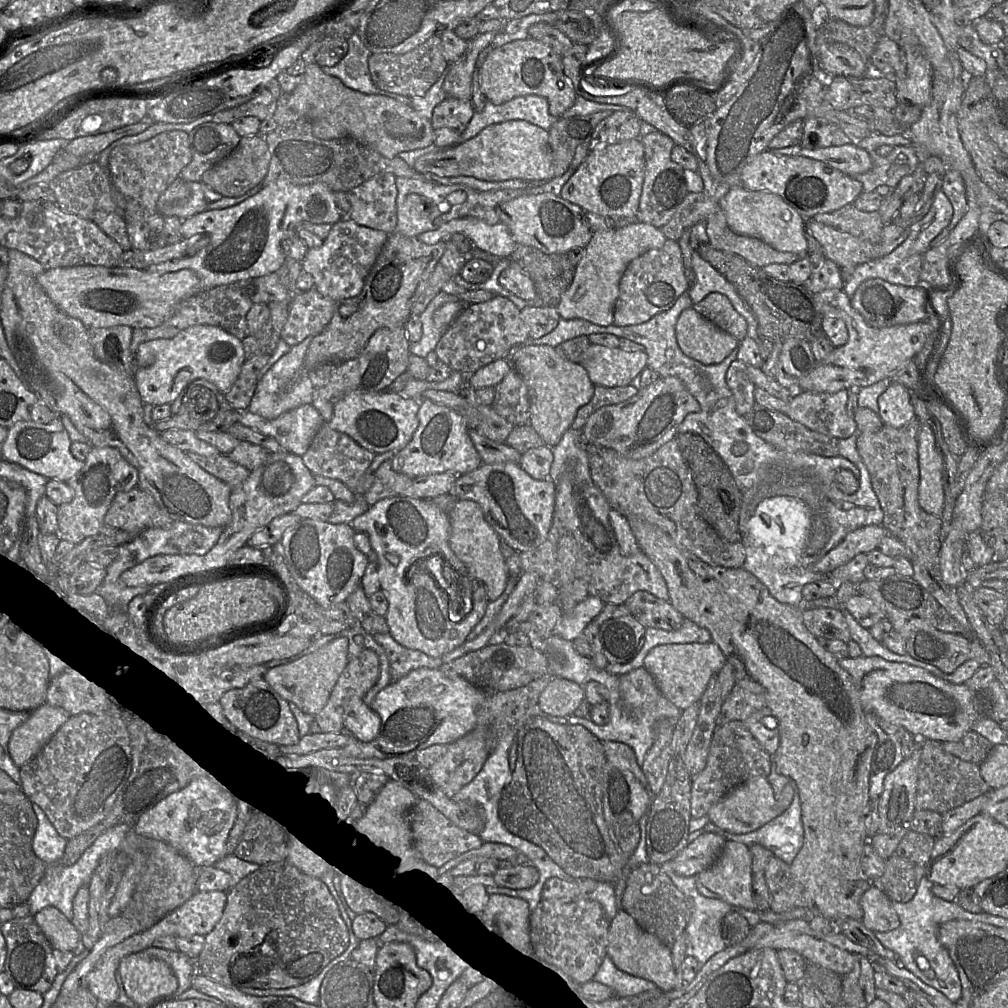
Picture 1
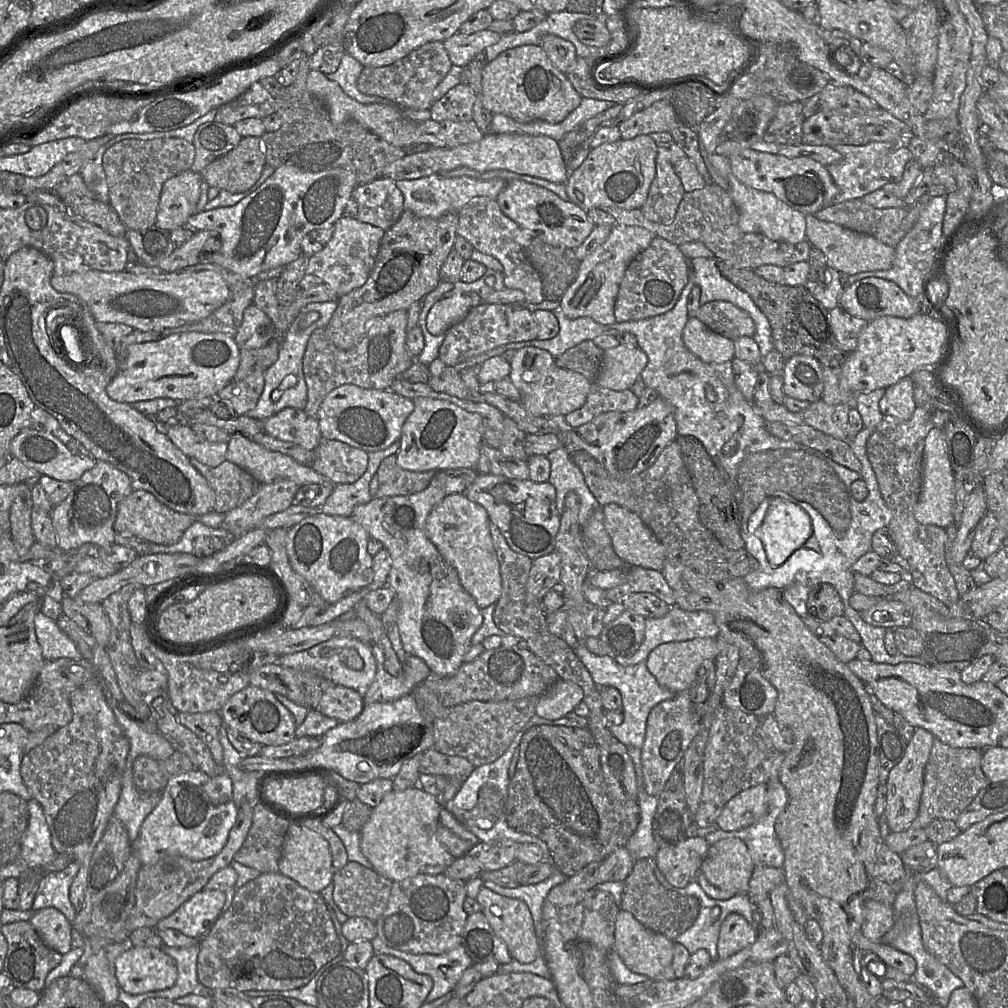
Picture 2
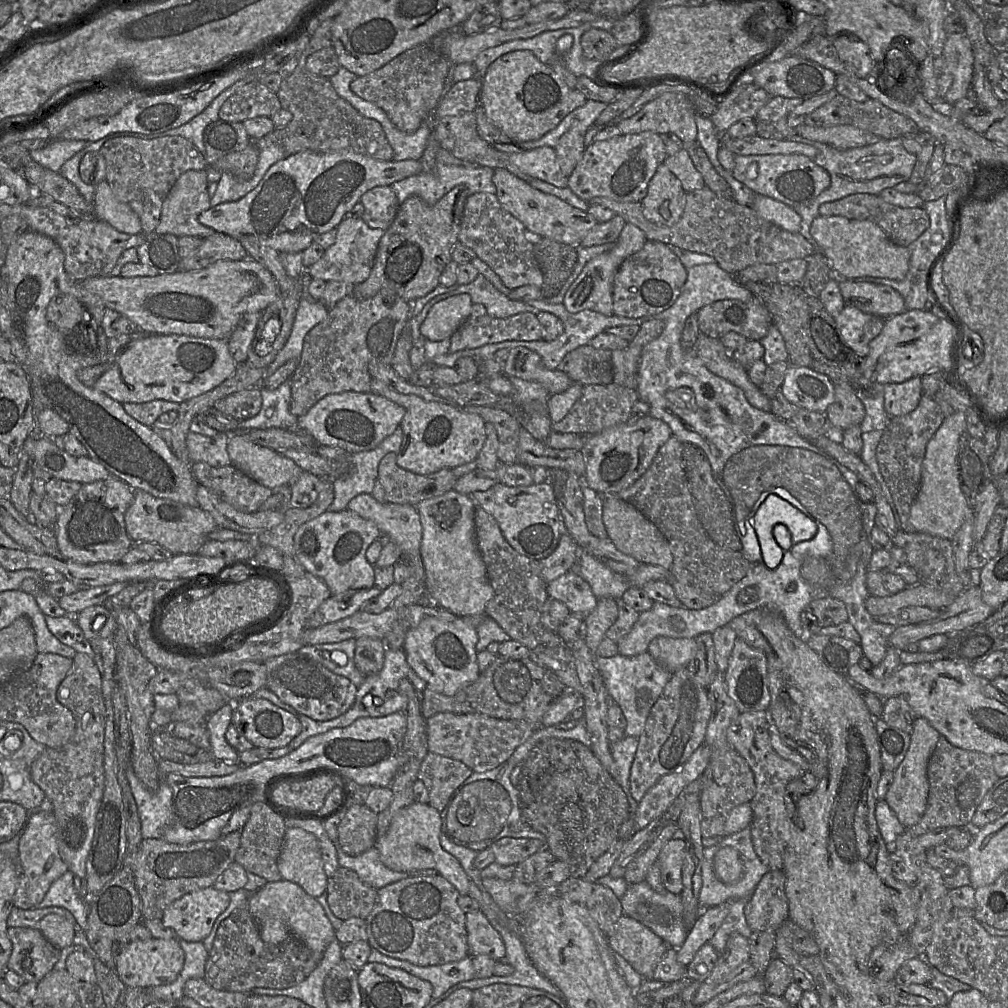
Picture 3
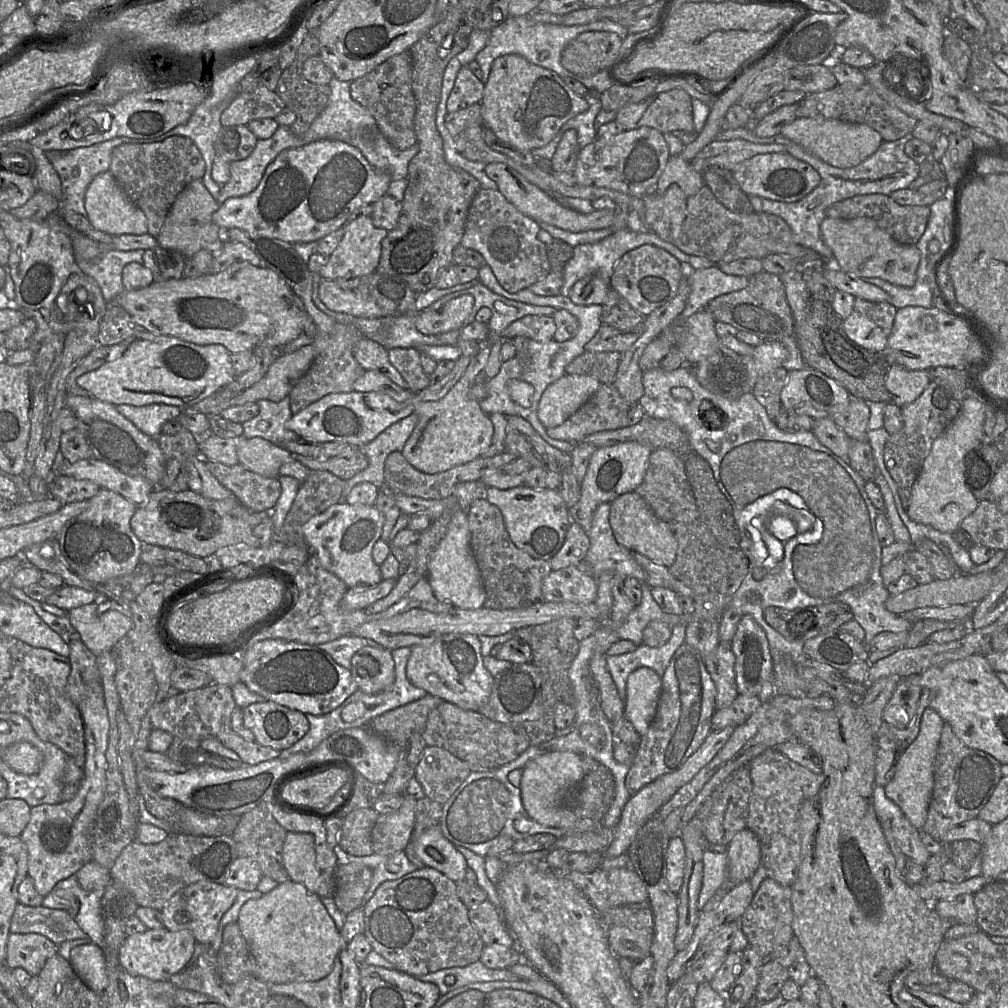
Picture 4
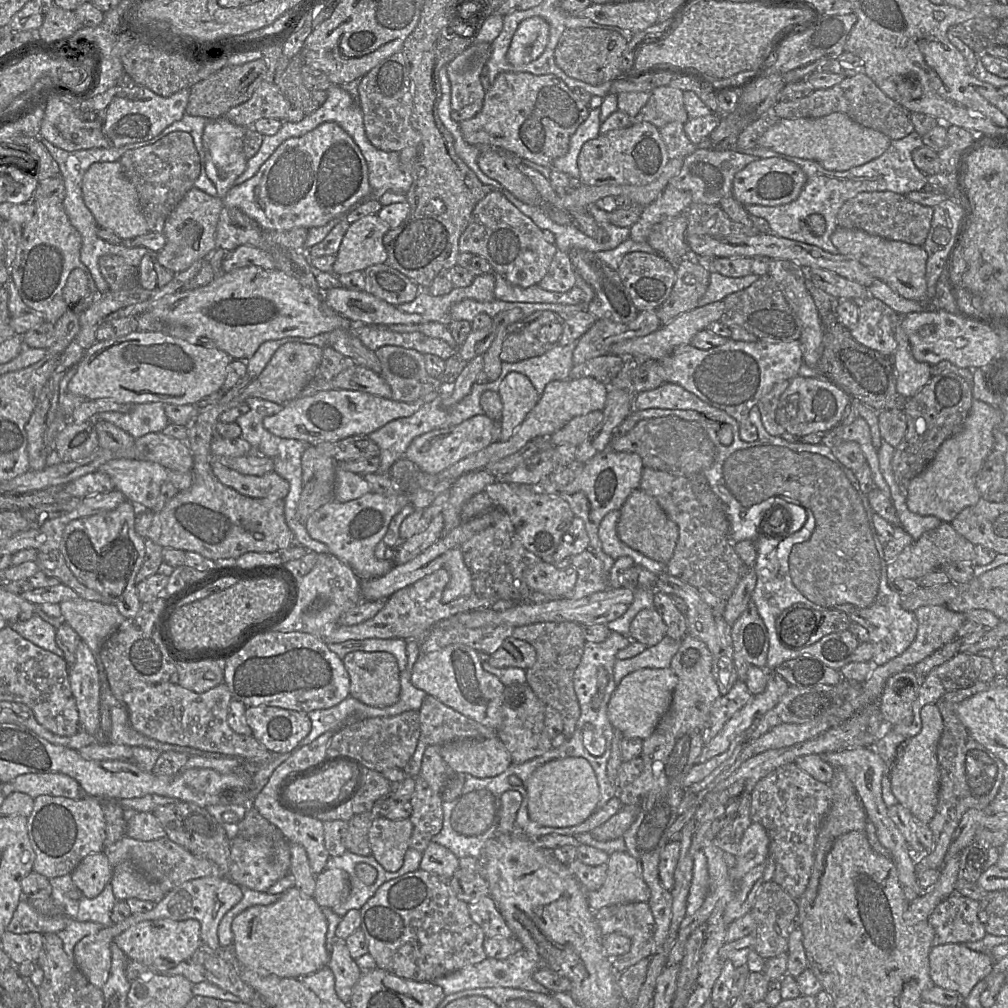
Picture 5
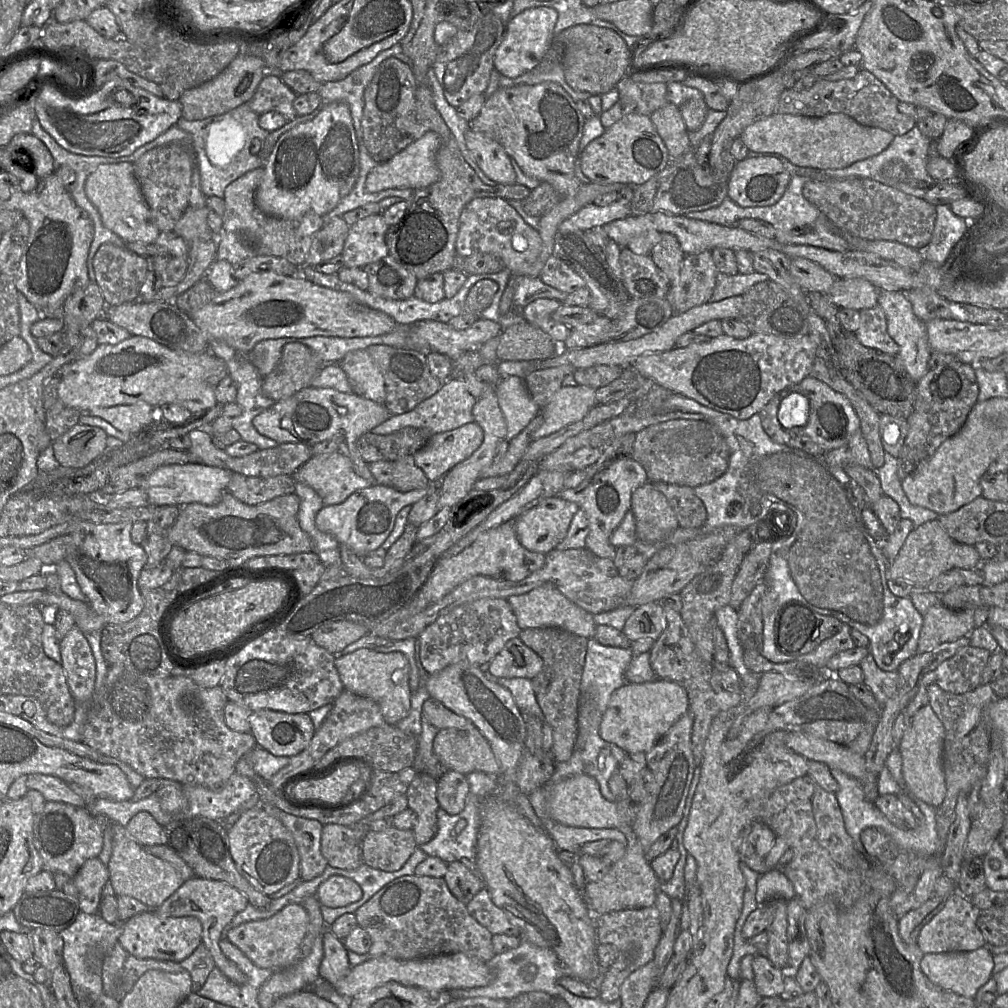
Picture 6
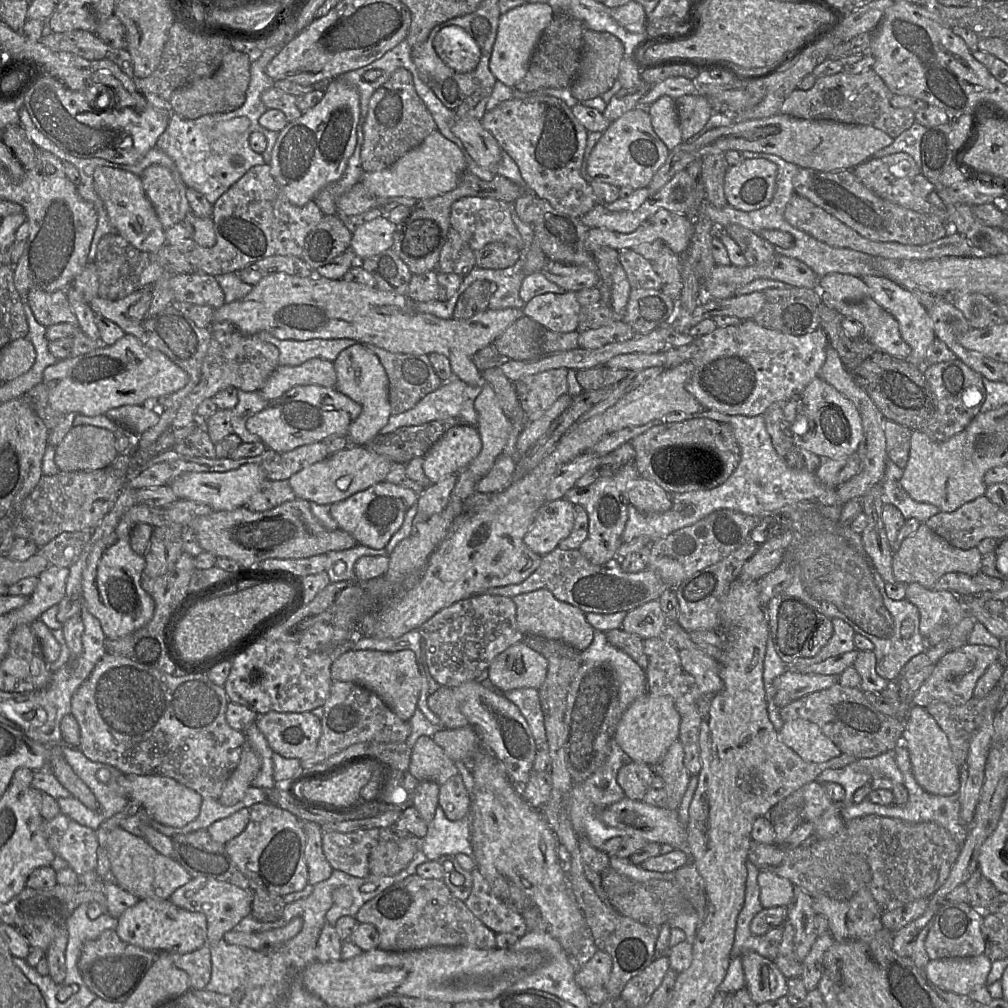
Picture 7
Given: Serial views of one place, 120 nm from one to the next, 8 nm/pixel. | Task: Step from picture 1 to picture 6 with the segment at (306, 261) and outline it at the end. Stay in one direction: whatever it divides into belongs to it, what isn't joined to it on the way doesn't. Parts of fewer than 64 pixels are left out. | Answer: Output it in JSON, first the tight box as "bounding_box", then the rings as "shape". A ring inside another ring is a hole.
{"bounding_box":[341,214,389,267],"shape":[[[382,214],[369,215],[351,225],[341,254],[344,267],[364,267],[387,256],[388,248],[385,242],[385,233],[388,227],[389,225],[384,220]]]}

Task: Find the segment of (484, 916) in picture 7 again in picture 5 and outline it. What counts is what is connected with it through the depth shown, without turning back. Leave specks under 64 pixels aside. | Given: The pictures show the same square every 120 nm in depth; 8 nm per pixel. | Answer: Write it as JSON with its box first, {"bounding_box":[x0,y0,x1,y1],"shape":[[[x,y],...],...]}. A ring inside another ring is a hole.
{"bounding_box":[468,895,514,938],"shape":[[[490,895],[468,904],[471,919],[482,929],[486,938],[514,937]]]}

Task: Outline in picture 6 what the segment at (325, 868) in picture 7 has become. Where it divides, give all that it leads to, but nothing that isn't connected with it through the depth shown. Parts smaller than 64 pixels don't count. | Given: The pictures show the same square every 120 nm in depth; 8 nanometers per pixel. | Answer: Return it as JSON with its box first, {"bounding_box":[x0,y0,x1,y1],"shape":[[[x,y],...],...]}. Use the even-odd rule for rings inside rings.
{"bounding_box":[262,805,328,882],"shape":[[[270,805],[262,806],[290,831],[300,856],[302,882],[321,875],[328,865],[321,853],[323,825],[317,820],[297,817]]]}

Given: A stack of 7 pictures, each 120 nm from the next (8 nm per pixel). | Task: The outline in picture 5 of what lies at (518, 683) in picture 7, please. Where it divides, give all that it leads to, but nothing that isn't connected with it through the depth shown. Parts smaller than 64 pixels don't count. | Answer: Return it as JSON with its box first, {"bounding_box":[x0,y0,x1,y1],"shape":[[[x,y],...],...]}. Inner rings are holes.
{"bounding_box":[488,636,536,670],"shape":[[[510,636],[489,656],[488,662],[495,668],[517,667],[527,670],[536,662],[536,651],[528,642]]]}

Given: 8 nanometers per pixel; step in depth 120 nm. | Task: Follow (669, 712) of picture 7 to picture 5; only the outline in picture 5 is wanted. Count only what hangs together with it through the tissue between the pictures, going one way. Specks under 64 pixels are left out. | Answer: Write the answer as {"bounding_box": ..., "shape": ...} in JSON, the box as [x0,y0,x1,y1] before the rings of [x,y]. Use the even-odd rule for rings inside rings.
{"bounding_box":[607,668,678,738],"shape":[[[642,668],[625,676],[613,692],[607,707],[607,716],[615,729],[627,738],[648,738],[659,720],[669,709],[678,683],[670,668]]]}

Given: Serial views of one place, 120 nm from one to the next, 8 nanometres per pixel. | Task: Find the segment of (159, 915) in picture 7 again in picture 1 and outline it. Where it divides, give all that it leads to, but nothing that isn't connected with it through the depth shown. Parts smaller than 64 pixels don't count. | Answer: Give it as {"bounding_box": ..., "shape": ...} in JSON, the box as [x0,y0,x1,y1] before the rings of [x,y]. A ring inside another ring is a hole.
{"bounding_box":[117,952,178,1005],"shape":[[[142,952],[122,958],[117,971],[127,997],[138,1005],[154,1005],[169,999],[178,987],[168,964]]]}

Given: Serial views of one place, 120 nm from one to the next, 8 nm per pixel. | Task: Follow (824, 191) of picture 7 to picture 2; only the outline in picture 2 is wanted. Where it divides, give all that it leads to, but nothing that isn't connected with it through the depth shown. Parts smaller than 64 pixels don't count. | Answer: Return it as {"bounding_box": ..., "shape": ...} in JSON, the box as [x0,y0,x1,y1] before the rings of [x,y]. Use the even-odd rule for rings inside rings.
{"bounding_box":[814,198,908,248],"shape":[[[857,198],[825,207],[814,216],[820,221],[835,223],[855,232],[873,236],[882,243],[895,248],[908,232],[902,229],[907,209],[906,207],[877,209],[866,204],[862,198]]]}

